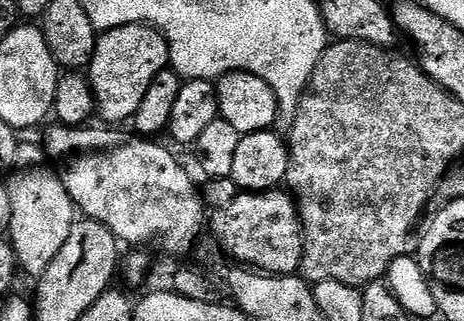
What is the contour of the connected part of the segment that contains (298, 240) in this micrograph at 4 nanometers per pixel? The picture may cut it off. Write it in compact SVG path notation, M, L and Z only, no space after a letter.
M280 188L267 189L264 193L241 191L234 201L229 201L217 214L212 214L211 229L217 245L227 256L241 267L270 275L293 275L300 270L301 256L305 250L305 237L301 233L301 217L297 213L297 203L292 193Z

